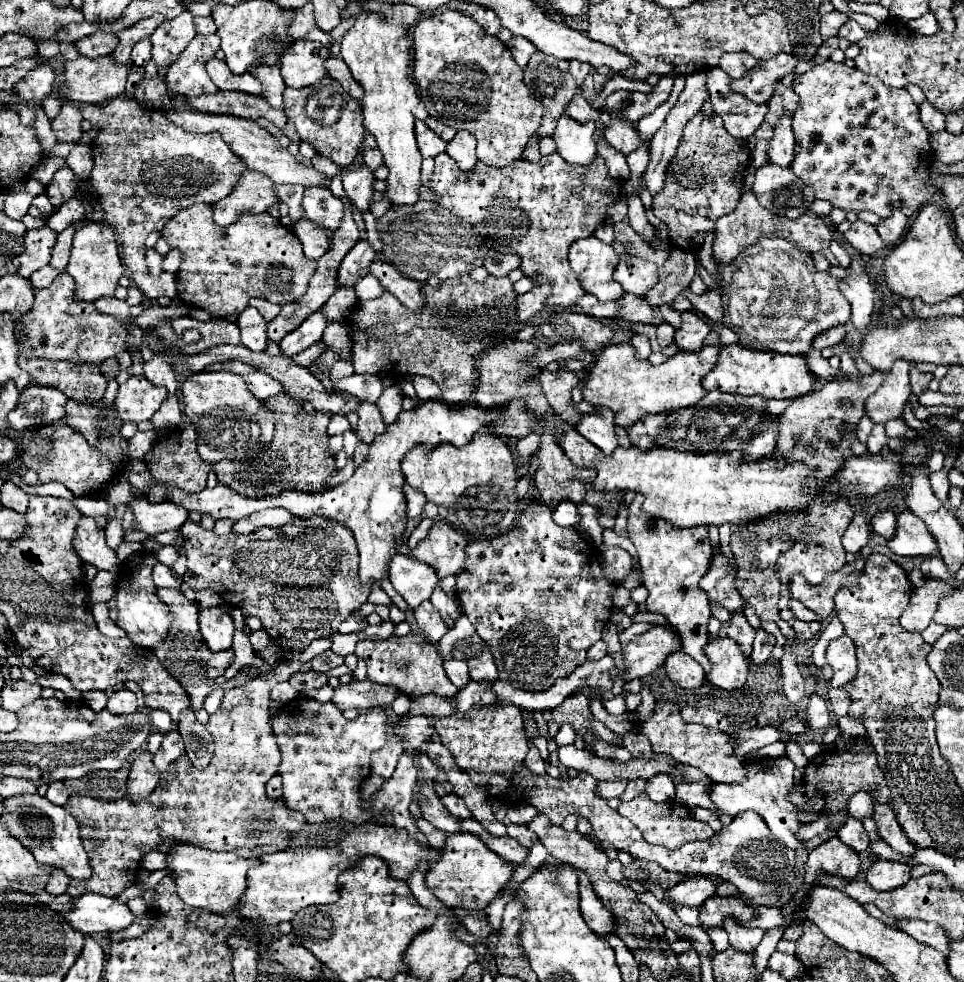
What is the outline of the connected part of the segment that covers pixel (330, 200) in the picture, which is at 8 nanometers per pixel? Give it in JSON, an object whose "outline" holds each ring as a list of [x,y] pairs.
{"outline":[[[314,186],[314,190],[304,190],[302,208],[308,220],[320,224],[326,230],[336,230],[344,218],[344,204],[328,188]]]}

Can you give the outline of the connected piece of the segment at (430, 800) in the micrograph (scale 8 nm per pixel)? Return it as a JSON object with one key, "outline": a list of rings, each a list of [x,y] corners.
{"outline":[[[432,782],[420,784],[420,790],[416,794],[416,802],[422,810],[422,818],[426,818],[430,824],[434,824],[436,828],[440,828],[446,834],[458,832],[458,820],[452,818],[452,814],[444,808]]]}

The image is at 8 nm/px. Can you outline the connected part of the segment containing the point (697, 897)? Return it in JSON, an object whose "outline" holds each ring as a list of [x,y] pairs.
{"outline":[[[702,876],[688,882],[680,882],[672,890],[666,890],[664,898],[680,906],[696,908],[696,906],[702,906],[702,902],[714,894],[714,886],[718,886],[718,880],[720,878],[714,878],[714,876]]]}

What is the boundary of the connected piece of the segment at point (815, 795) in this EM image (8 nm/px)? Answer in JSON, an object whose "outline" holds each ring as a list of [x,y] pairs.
{"outline":[[[866,742],[866,750],[862,750],[862,754],[858,754],[858,750],[830,750],[828,756],[816,756],[810,758],[808,766],[804,768],[804,794],[808,798],[808,806],[806,810],[802,806],[798,806],[798,820],[802,824],[814,822],[820,816],[832,816],[828,828],[838,832],[838,826],[842,826],[842,822],[848,818],[848,800],[864,790],[868,794],[872,794],[872,798],[880,804],[890,804],[890,788],[886,786],[884,774],[876,764],[876,754],[870,742]]]}

